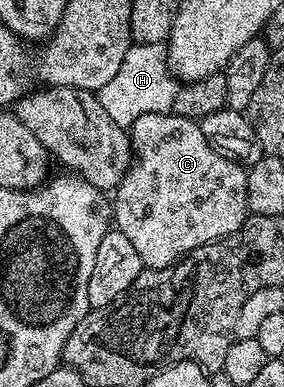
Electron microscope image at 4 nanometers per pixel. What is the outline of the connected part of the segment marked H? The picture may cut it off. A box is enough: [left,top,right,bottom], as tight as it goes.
[98,44,178,130]

